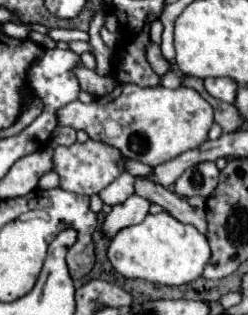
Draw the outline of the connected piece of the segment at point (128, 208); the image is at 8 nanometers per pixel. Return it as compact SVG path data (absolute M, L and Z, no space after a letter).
M130 196L126 202L112 206L112 212L102 222L102 234L106 238L114 238L122 228L140 224L148 214L150 202L140 196Z

